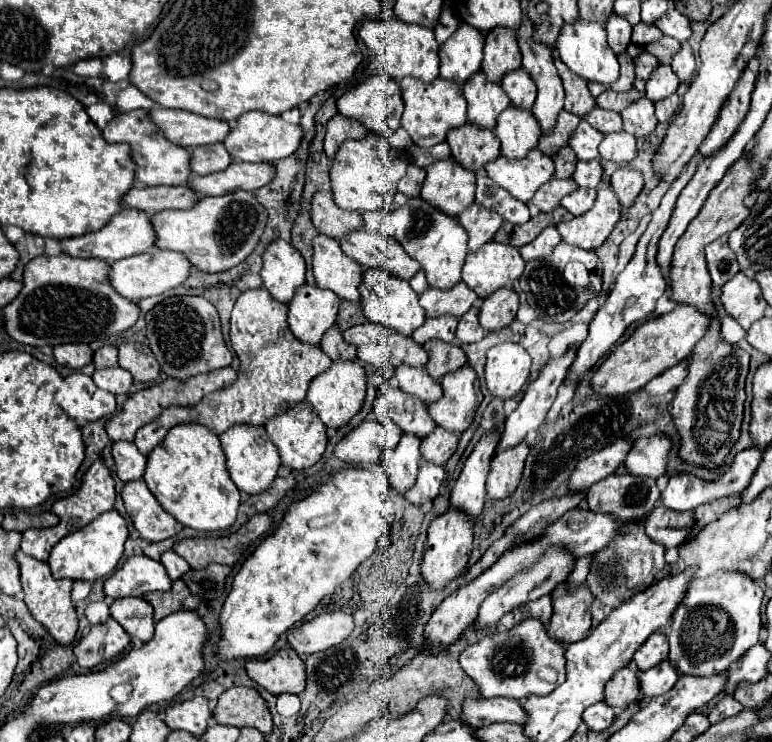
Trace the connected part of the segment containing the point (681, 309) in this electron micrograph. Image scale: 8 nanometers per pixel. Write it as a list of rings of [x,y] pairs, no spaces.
[[[677,306],[671,314],[643,322],[595,370],[595,374],[589,382],[593,392],[603,398],[615,398],[615,396],[625,396],[629,392],[641,390],[649,380],[653,380],[667,368],[683,362],[691,354],[693,346],[705,334],[707,324],[709,324],[709,316],[705,316],[699,310],[689,308],[689,306]]]

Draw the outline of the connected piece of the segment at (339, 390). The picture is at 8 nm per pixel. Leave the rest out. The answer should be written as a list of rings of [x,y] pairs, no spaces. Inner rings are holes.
[[[333,360],[333,366],[329,370],[313,378],[307,392],[307,402],[313,406],[313,410],[327,428],[345,426],[363,406],[365,382],[365,368],[357,360]]]

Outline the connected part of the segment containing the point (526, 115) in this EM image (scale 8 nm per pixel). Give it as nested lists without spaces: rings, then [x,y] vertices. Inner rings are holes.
[[[507,106],[507,110],[497,116],[495,134],[501,140],[501,156],[525,158],[529,150],[537,148],[541,126],[533,112],[517,106]]]

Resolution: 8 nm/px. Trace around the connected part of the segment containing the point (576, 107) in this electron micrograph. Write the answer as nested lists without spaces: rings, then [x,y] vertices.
[[[559,54],[555,56],[555,66],[561,74],[563,80],[563,88],[565,88],[565,110],[577,114],[579,118],[583,118],[583,114],[587,114],[593,106],[595,106],[595,98],[591,96],[585,78],[573,74],[559,58]]]

